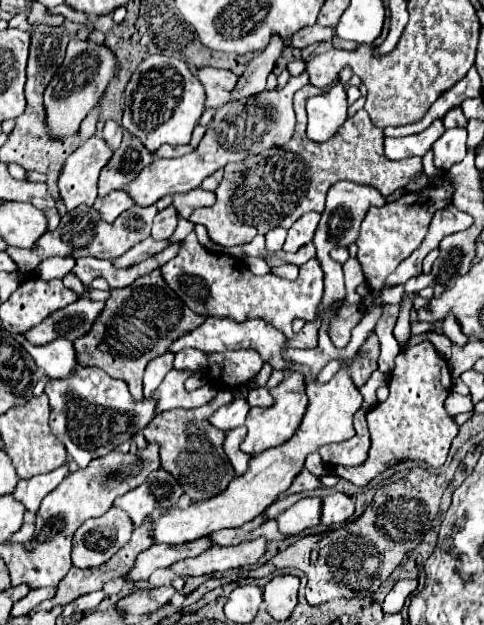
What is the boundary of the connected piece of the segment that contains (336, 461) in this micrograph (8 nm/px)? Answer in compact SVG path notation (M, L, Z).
M365 410L355 412L355 430L357 430L357 434L351 440L345 440L339 444L329 444L319 450L325 464L329 464L329 466L359 466L365 462L369 446L371 446L367 422L365 422Z

